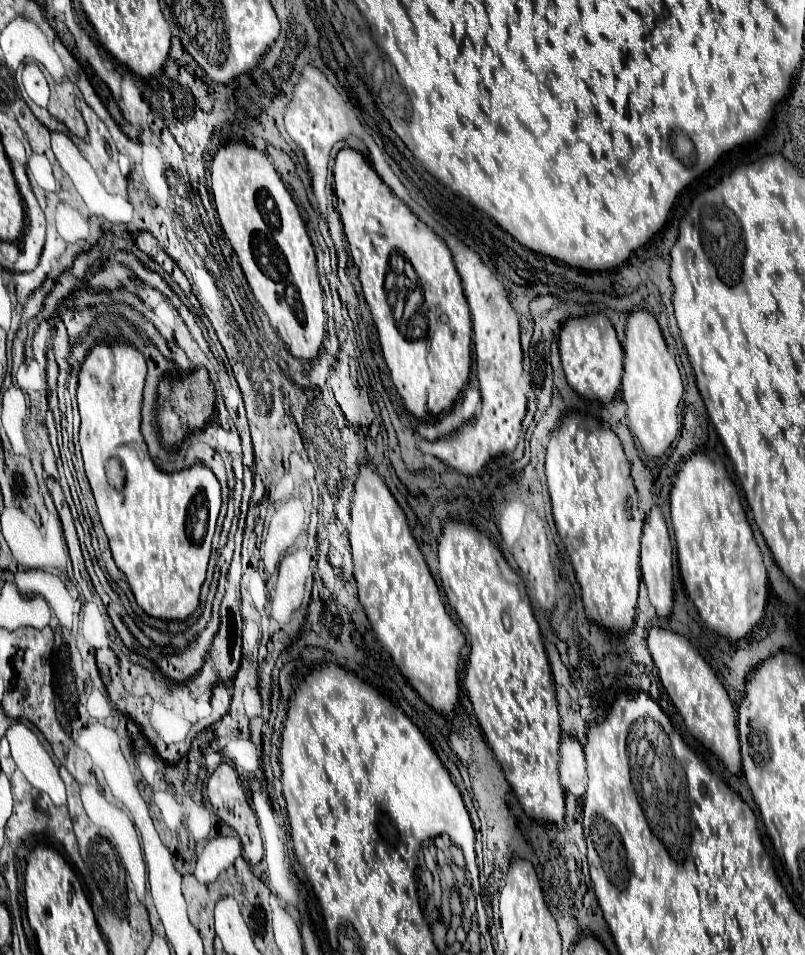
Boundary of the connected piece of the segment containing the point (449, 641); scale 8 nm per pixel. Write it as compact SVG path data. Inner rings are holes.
M372 464L360 466L358 480L354 484L350 544L354 558L354 578L358 584L358 600L364 606L380 644L390 652L394 664L416 688L416 692L428 702L430 708L444 714L452 712L454 704L458 702L458 654L464 646L464 636L444 608L438 586L408 528L406 514L402 512L384 478L376 472Z

